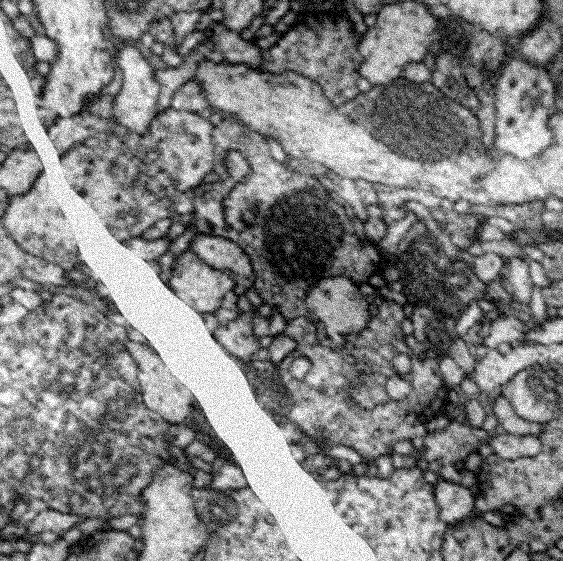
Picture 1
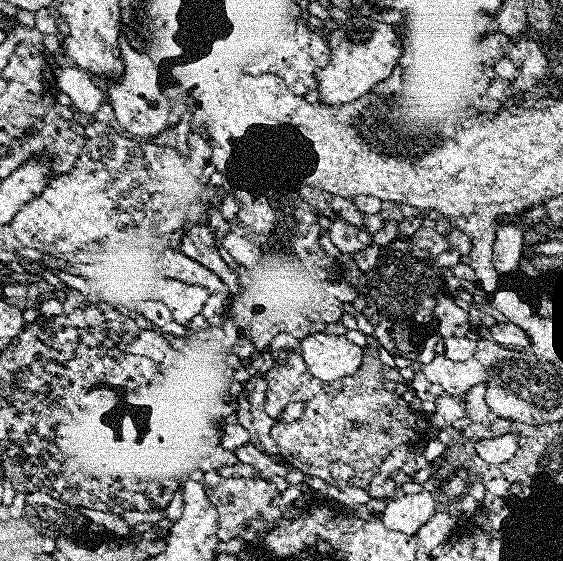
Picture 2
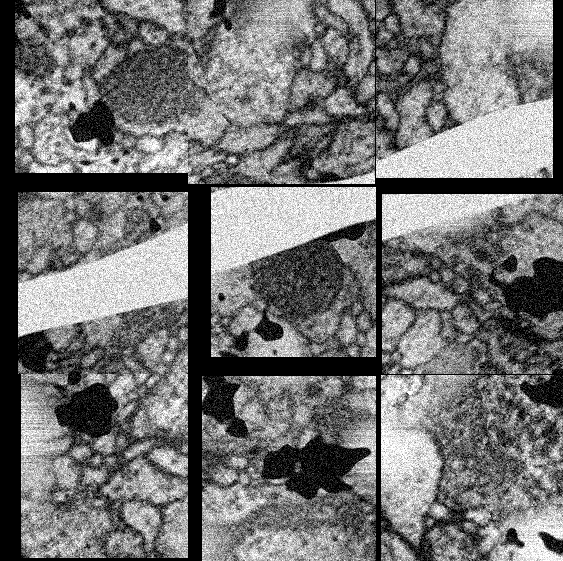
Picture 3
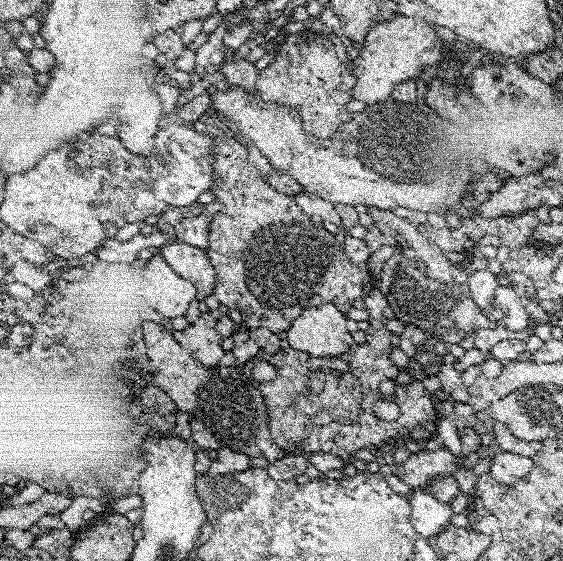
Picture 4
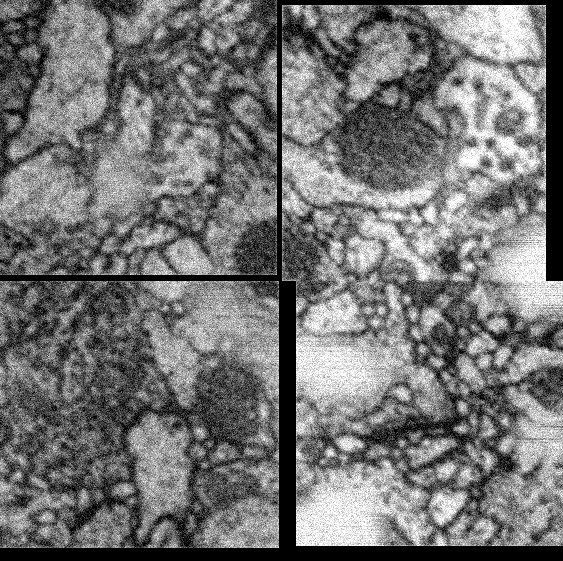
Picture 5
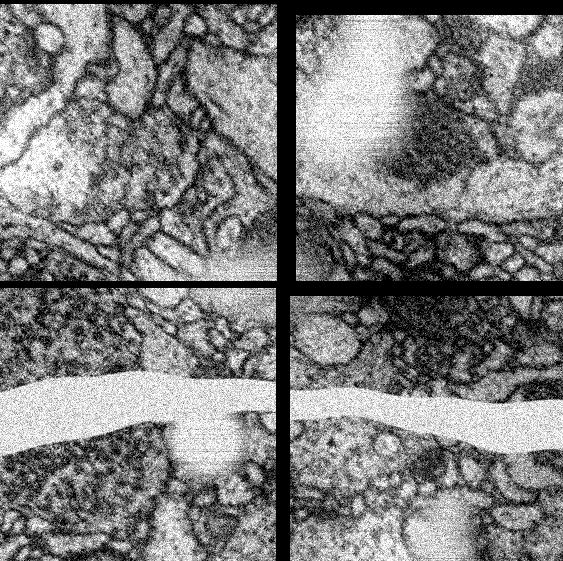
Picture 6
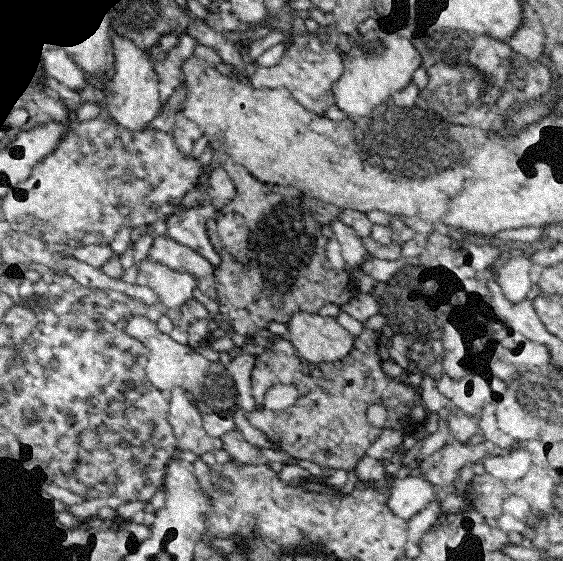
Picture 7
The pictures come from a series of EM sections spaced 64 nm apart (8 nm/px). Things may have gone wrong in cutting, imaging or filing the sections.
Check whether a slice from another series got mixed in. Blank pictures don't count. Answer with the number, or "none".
none

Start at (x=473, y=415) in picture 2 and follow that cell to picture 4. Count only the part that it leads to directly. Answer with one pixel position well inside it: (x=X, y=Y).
(x=507, y=442)

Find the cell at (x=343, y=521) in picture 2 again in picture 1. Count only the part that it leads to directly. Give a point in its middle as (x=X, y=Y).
(x=395, y=525)

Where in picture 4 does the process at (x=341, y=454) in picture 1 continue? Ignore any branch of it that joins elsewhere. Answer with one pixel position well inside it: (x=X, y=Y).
(x=324, y=462)

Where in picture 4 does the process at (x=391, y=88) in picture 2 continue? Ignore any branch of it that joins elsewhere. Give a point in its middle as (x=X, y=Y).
(x=406, y=92)

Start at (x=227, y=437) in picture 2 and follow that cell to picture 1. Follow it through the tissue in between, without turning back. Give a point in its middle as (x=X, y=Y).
(x=200, y=450)

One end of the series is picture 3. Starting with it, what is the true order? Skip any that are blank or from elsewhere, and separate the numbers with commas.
3, 5, 4, 1, 6, 7, 2

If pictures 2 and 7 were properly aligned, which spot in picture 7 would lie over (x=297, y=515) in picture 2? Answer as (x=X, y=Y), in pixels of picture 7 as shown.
(x=286, y=499)

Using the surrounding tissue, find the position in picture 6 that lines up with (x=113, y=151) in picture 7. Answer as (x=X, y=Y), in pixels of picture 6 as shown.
(x=108, y=130)

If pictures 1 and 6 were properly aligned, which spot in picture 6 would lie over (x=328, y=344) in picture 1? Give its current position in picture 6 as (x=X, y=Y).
(x=296, y=357)

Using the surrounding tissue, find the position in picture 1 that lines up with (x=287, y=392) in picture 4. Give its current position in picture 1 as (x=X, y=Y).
(x=325, y=384)

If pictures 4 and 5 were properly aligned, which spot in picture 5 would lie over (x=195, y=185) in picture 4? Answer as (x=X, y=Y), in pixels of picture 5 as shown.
(x=190, y=179)

